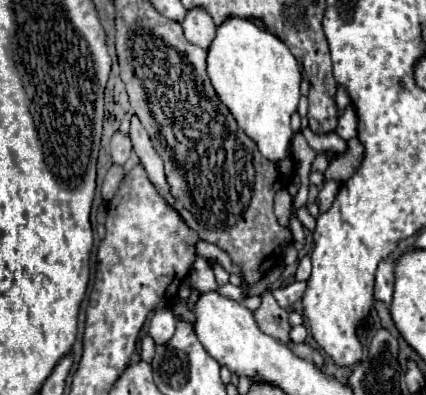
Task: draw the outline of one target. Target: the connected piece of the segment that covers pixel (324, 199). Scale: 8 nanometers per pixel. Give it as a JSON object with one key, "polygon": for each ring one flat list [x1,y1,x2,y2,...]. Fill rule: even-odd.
{"polygon":[[336,180,324,182,324,186,322,186,320,194,318,194,318,200,316,200,316,204,320,206,320,212,326,212,332,206,332,200,334,200,338,188,340,188,340,182,336,182]]}

